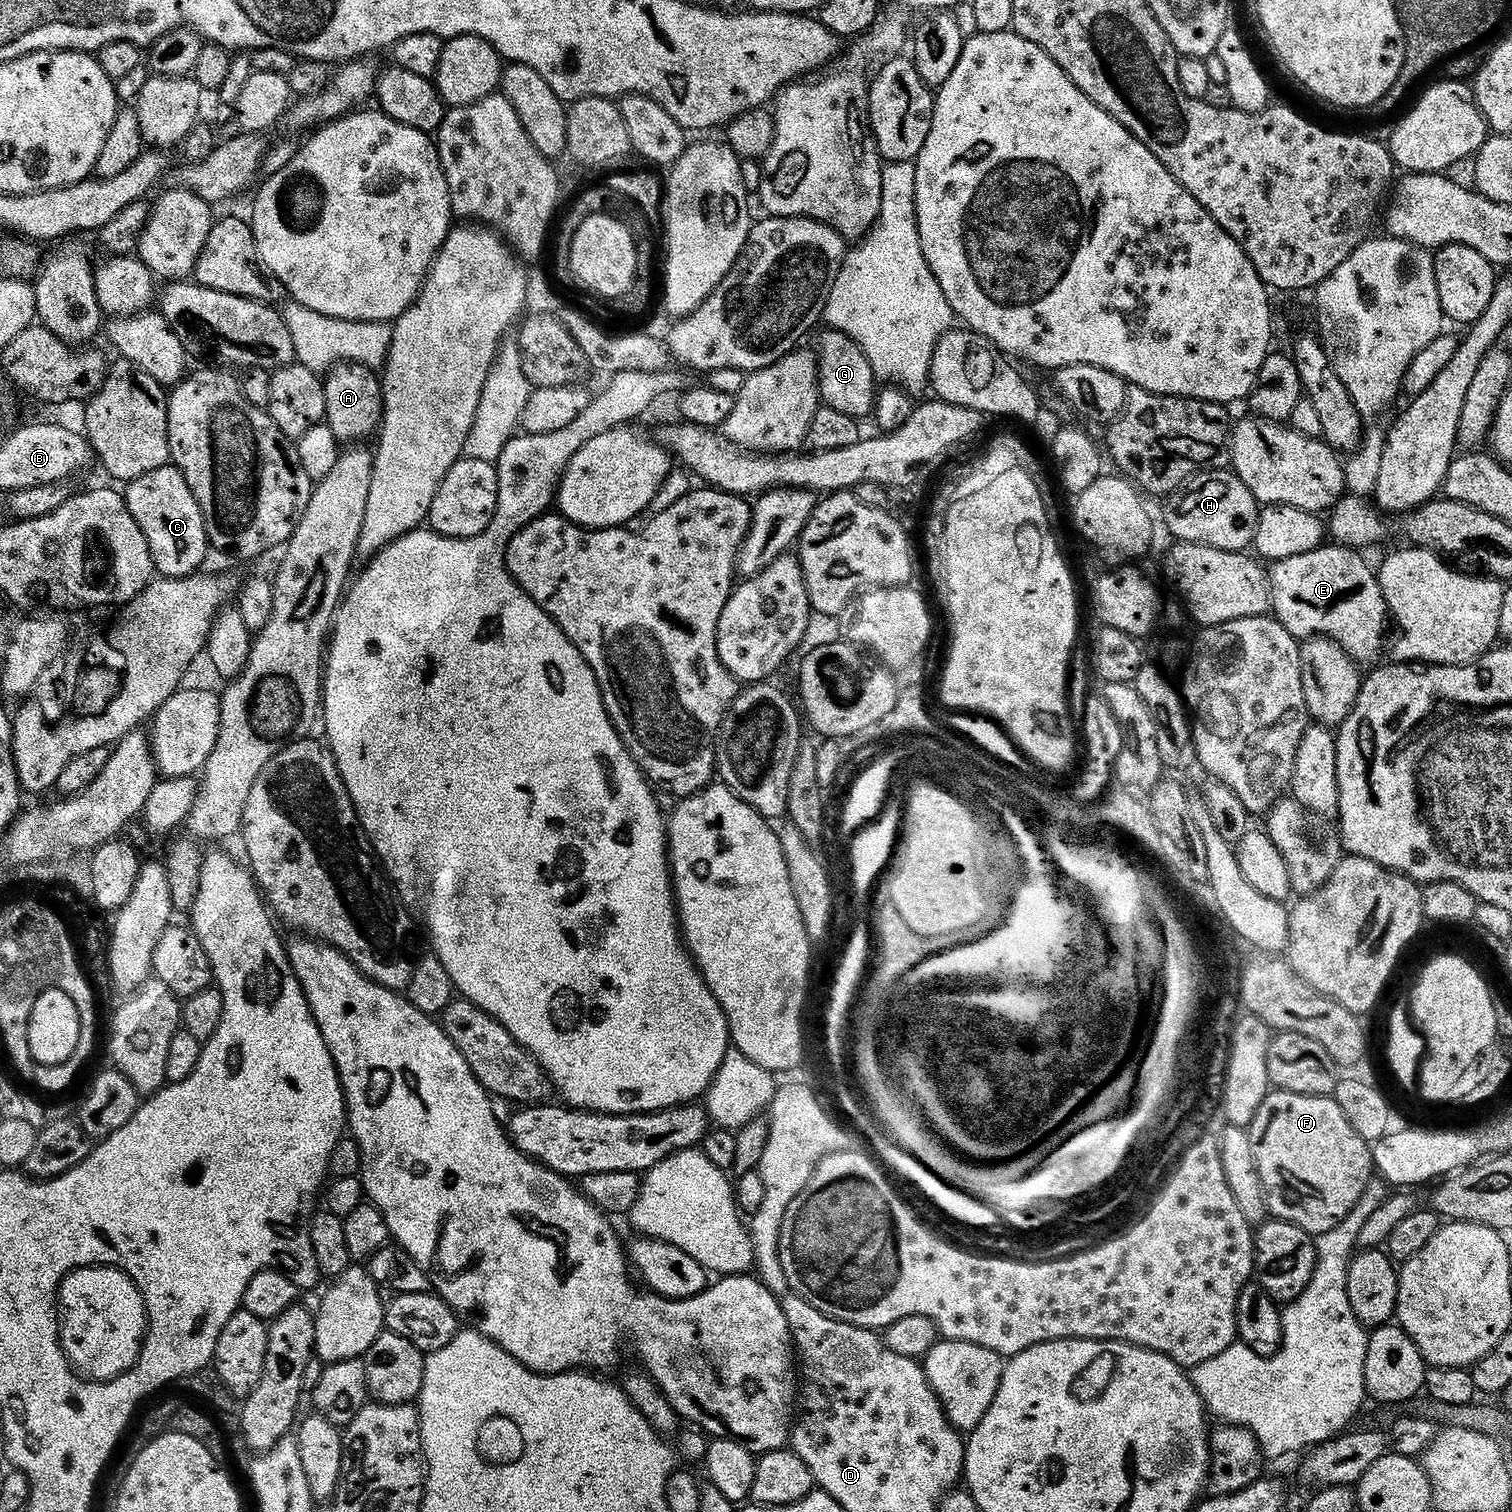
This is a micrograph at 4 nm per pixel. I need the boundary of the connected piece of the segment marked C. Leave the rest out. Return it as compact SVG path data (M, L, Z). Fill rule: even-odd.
M175 466L160 467L141 471L144 473L129 486L128 509L134 514L134 522L138 522L142 534L146 534L153 569L164 578L190 576L203 569L200 567L210 553L202 510L184 475Z

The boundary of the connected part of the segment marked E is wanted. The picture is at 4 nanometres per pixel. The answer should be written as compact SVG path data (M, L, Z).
M1325 546L1317 552L1310 554L1298 554L1294 558L1286 558L1285 560L1275 561L1270 568L1270 579L1272 581L1272 607L1275 619L1279 620L1280 625L1286 630L1290 630L1290 634L1295 636L1297 640L1303 642L1313 636L1322 636L1333 640L1338 646L1342 646L1342 650L1346 650L1346 654L1351 660L1356 661L1357 665L1365 666L1371 660L1376 660L1380 656L1380 651L1385 651L1386 640L1384 644L1384 627L1390 624L1390 613L1388 603L1382 594L1382 586L1380 585L1377 573L1371 568L1366 561L1363 560L1361 553L1354 548L1346 548L1343 546Z

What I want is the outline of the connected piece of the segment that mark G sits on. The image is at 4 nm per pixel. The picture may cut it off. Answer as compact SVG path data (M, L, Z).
M824 330L816 340L814 355L821 401L829 408L842 410L842 414L847 416L871 417L876 406L878 379L858 342L841 332Z

